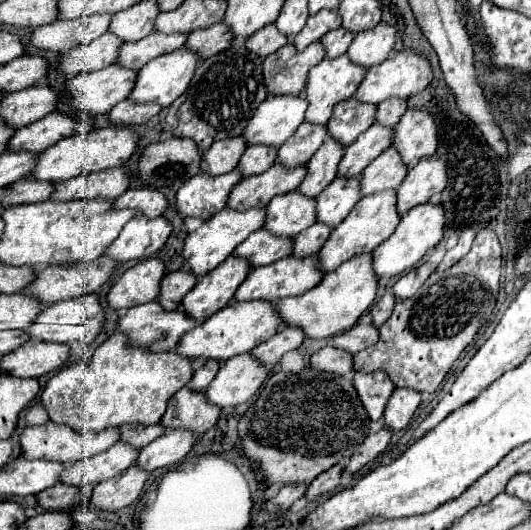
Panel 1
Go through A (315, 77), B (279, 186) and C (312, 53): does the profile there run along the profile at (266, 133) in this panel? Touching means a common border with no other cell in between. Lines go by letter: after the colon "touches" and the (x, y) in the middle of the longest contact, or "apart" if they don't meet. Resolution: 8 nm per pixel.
A: touches (307, 106)
B: apart
C: touches (284, 94)

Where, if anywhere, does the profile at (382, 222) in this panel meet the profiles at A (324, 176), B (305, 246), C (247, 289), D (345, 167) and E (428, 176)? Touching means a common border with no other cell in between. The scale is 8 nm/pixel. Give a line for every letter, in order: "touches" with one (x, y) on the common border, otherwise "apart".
A: apart
B: touches (323, 243)
C: touches (316, 265)
D: apart
E: touches (396, 202)

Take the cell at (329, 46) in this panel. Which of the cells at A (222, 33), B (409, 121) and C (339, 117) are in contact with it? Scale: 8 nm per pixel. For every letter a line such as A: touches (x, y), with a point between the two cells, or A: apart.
A: apart
B: apart
C: apart

